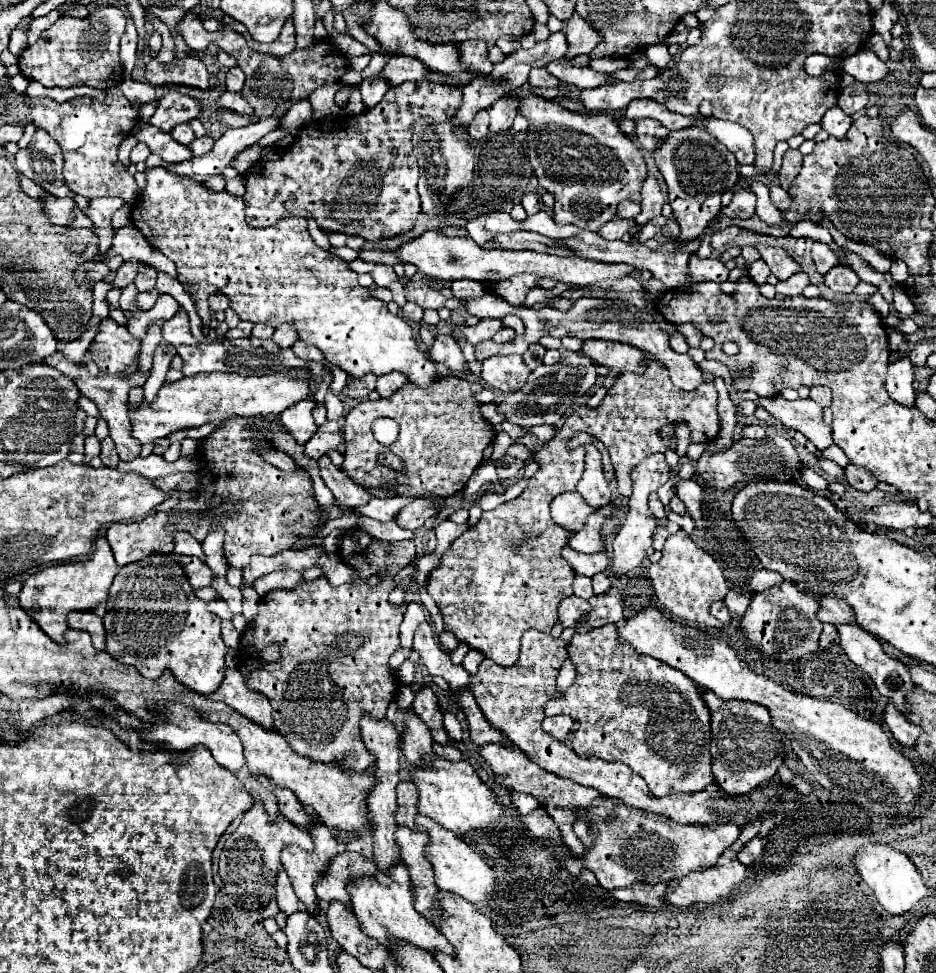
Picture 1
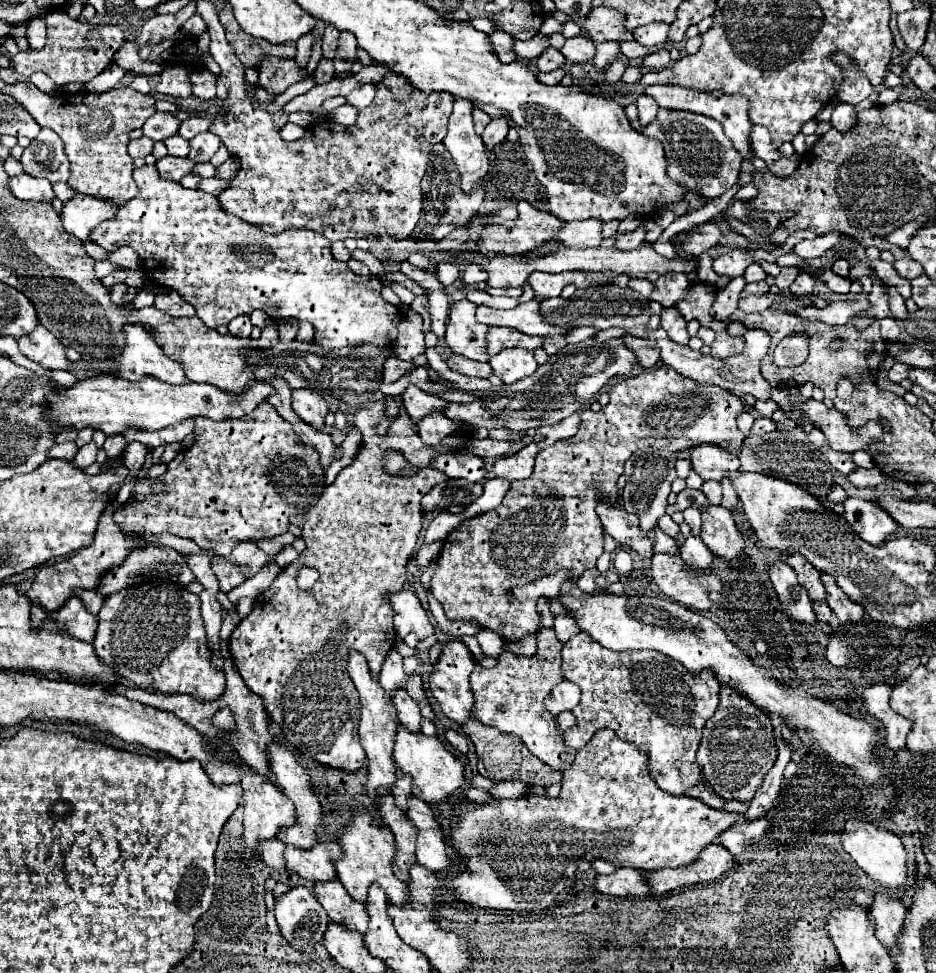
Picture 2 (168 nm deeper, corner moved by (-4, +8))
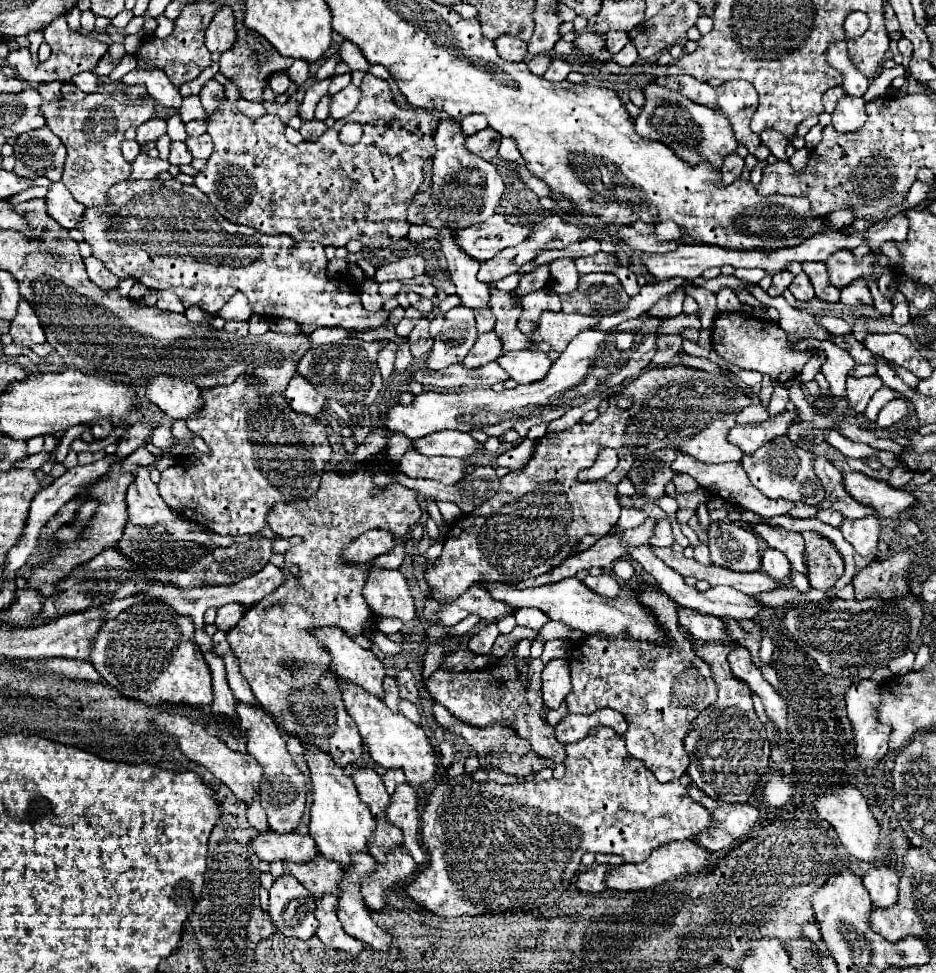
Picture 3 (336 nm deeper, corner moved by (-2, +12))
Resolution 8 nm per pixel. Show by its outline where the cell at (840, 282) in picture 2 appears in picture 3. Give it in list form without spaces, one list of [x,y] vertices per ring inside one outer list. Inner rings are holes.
[[[802,262],[802,270],[810,276],[810,282],[812,282],[818,298],[828,300],[828,302],[840,300],[840,290],[836,286],[832,286],[828,272],[826,272],[826,264],[822,264],[822,262]]]

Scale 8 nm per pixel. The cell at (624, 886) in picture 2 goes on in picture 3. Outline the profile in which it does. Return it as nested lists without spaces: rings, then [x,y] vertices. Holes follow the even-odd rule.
[[[598,864],[596,868],[592,870],[586,870],[578,876],[576,884],[582,892],[592,892],[592,894],[604,894],[608,890],[608,884],[606,884],[606,876],[610,874],[610,868],[612,866],[606,866],[606,864]]]

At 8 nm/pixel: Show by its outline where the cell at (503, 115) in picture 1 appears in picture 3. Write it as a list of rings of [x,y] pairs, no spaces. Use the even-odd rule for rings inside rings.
[[[484,128],[472,136],[466,138],[466,146],[468,150],[472,150],[474,154],[478,154],[484,160],[492,160],[494,156],[498,156],[498,146],[500,146],[502,136],[494,130],[494,128]]]

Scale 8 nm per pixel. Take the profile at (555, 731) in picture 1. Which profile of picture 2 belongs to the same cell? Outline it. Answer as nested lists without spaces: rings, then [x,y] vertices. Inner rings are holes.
[[[570,680],[556,684],[550,690],[550,694],[544,698],[548,712],[554,716],[558,716],[564,710],[572,710],[578,702],[580,702],[580,688],[576,684],[572,684]]]

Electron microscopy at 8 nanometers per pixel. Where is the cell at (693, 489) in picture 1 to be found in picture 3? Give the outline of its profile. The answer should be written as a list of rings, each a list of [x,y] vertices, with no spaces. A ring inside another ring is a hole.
[[[710,520],[708,548],[712,564],[726,566],[736,572],[760,570],[760,546],[758,538],[734,522]]]

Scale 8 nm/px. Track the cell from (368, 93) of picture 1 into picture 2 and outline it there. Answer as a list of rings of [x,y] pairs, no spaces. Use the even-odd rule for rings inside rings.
[[[364,84],[364,86],[356,88],[356,90],[352,90],[346,96],[346,102],[350,106],[354,106],[356,110],[362,110],[362,108],[366,108],[374,100],[374,96],[376,96],[376,86],[374,84]]]

